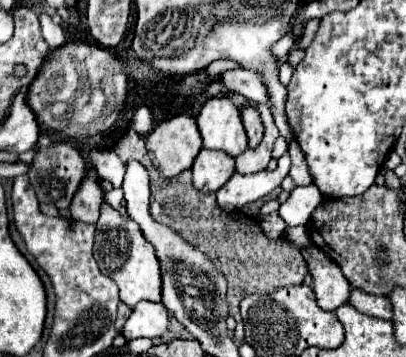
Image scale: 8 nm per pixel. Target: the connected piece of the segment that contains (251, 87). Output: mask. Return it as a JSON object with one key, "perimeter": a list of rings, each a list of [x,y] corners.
{"perimeter":[[[226,70],[220,74],[220,84],[226,86],[230,92],[234,94],[242,94],[246,98],[252,98],[254,102],[262,102],[268,104],[268,96],[266,96],[266,88],[260,82],[260,78],[252,72],[252,70]]]}

